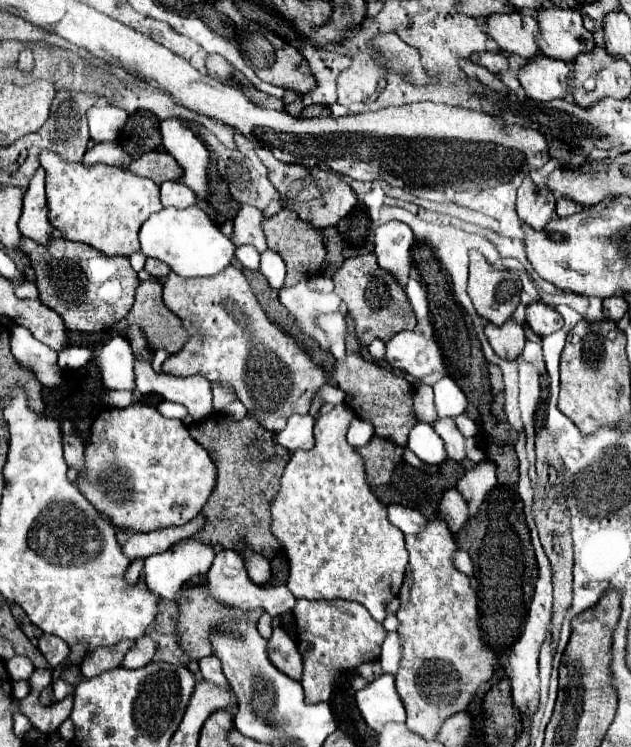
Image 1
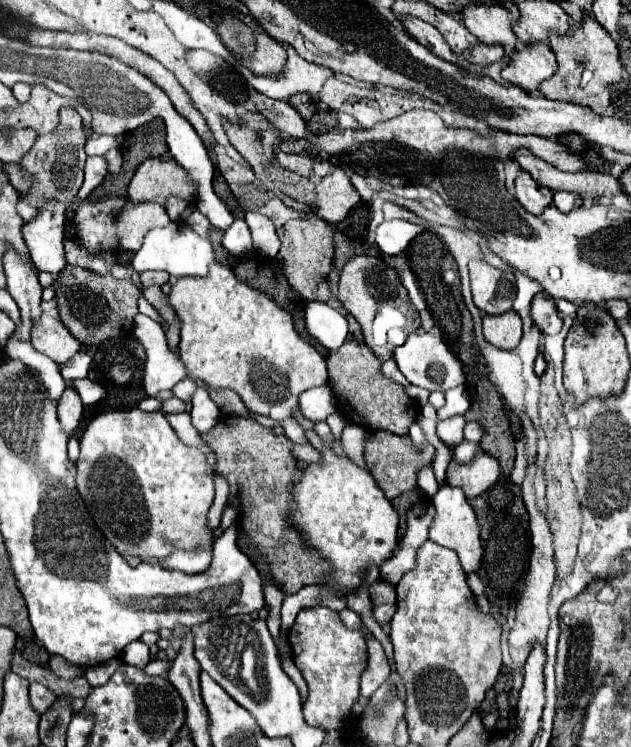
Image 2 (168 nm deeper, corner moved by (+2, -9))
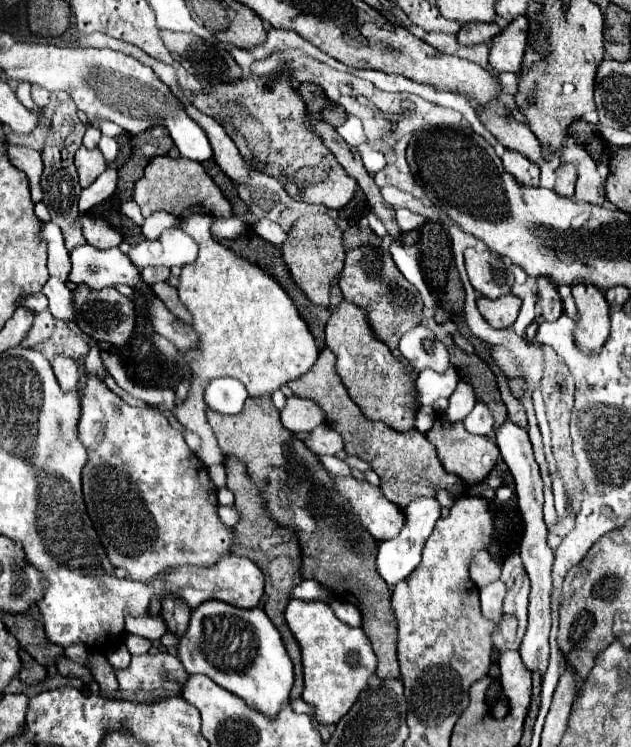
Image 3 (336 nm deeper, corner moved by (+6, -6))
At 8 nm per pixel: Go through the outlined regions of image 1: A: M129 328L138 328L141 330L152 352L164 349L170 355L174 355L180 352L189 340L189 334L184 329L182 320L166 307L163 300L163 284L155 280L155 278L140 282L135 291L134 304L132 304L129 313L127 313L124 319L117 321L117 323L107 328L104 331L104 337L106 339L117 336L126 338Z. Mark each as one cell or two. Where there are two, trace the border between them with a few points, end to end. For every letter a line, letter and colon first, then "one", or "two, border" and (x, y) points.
A: one

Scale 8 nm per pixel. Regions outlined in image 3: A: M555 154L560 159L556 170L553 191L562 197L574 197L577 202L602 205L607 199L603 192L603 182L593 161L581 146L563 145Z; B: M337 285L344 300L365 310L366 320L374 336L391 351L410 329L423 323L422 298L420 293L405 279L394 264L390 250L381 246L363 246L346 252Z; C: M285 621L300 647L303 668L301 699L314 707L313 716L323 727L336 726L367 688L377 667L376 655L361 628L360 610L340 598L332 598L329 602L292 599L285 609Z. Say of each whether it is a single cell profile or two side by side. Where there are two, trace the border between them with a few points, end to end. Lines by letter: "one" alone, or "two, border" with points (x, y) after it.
A: two, border (561, 166), (568, 163), (575, 166), (574, 196)
B: one
C: two, border (329, 602), (331, 610), (341, 620), (349, 626), (358, 626), (360, 628)

